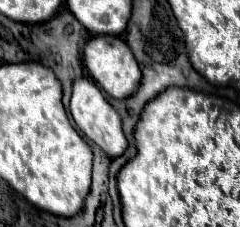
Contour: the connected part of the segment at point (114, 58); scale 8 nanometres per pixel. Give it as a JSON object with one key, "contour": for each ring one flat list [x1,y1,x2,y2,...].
{"contour":[[95,35,83,45,83,63,91,75,91,79,107,91,115,99,125,99,135,91,139,85,139,65,135,63,135,57,131,55,131,49,123,39,115,35]]}

